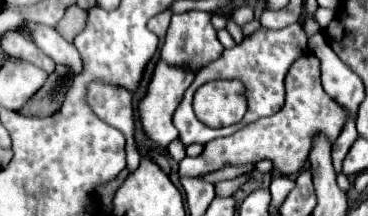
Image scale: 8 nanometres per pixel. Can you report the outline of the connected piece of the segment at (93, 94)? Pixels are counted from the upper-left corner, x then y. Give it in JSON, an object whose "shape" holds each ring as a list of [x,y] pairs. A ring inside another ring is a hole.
{"shape":[[[89,82],[87,86],[87,102],[91,110],[107,124],[121,130],[127,138],[127,168],[137,170],[141,164],[141,152],[135,148],[133,140],[133,98],[129,90],[119,86],[111,86],[105,82]]]}

